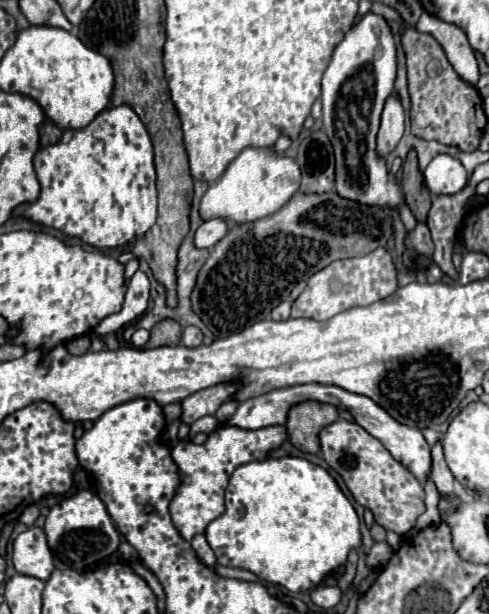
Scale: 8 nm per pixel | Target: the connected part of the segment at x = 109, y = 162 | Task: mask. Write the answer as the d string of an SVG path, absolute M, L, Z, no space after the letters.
M106 107L84 129L66 129L62 139L54 145L42 147L34 155L34 169L42 185L38 201L32 205L20 205L16 215L26 215L46 227L64 231L70 237L82 237L82 241L98 249L114 249L142 237L156 223L156 171L152 141L138 119L128 107Z

